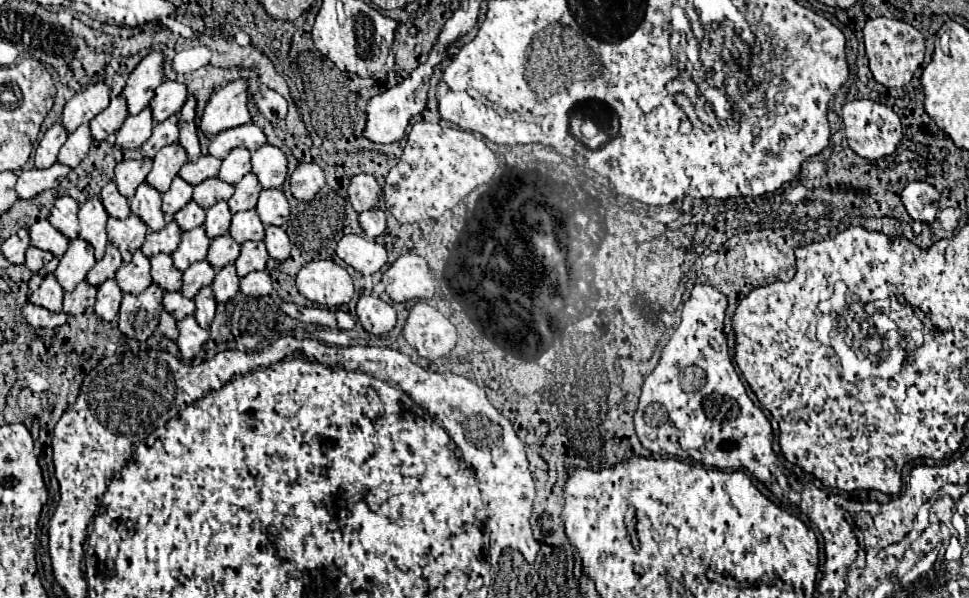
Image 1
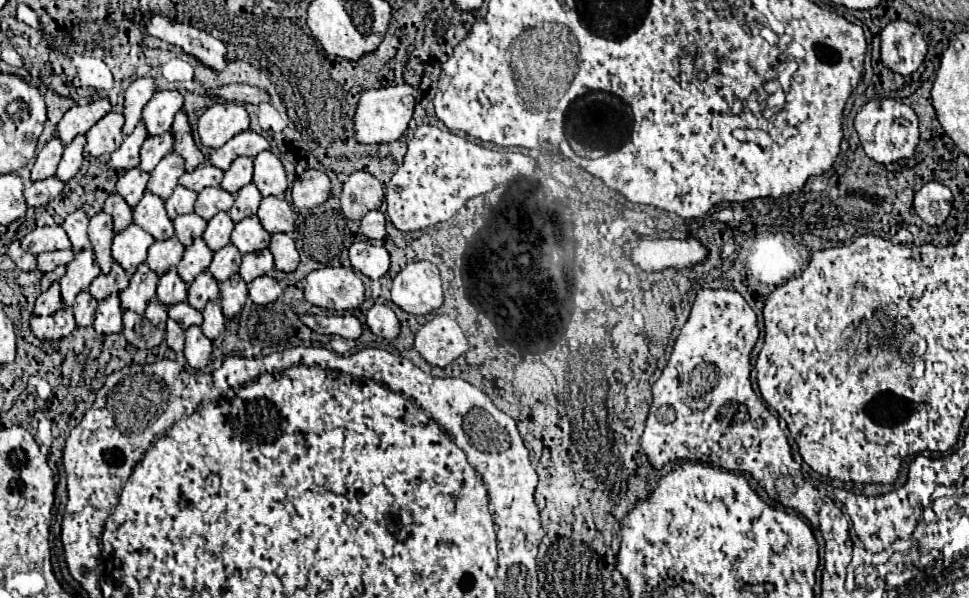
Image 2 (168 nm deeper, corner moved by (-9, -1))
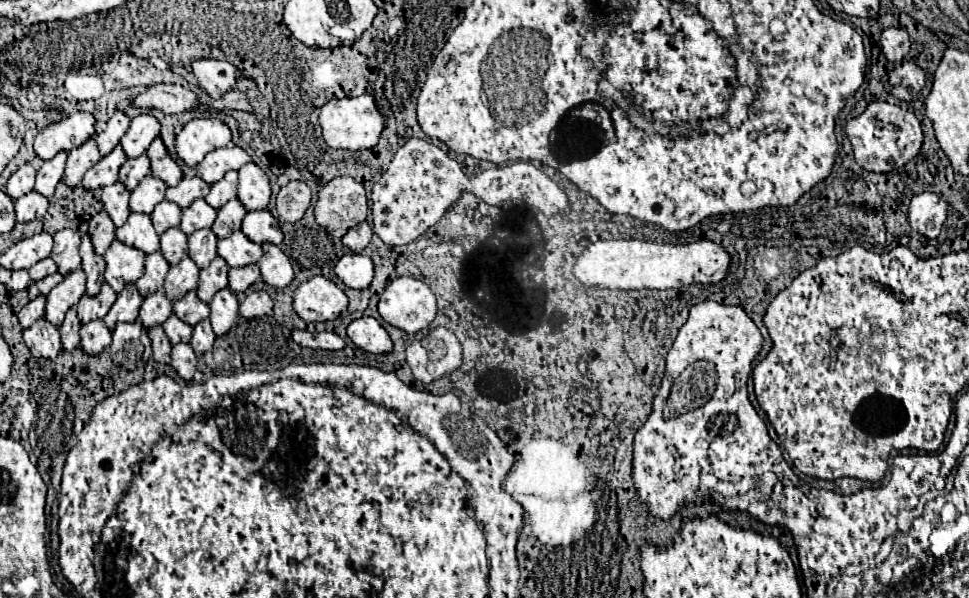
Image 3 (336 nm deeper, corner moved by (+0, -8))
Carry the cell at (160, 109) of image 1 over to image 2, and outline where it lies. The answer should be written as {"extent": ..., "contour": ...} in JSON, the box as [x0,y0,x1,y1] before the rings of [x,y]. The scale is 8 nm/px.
{"extent":[142,92,184,136],"contour":[[[156,92],[142,110],[142,122],[148,130],[148,136],[160,136],[168,132],[176,112],[182,108],[182,102],[184,98],[180,92]]]}

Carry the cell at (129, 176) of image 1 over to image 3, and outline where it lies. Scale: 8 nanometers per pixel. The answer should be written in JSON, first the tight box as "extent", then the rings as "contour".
{"extent":[103,181,129,227],"contour":[[[117,181],[115,185],[103,187],[103,205],[115,227],[121,227],[129,217],[129,189]]]}

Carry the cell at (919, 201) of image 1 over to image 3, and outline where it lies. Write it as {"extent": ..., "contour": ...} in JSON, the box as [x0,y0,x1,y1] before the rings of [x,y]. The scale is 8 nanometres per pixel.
{"extent":[909,193,947,239],"contour":[[[935,193],[913,195],[909,203],[909,225],[921,235],[935,239],[947,217],[947,203]]]}

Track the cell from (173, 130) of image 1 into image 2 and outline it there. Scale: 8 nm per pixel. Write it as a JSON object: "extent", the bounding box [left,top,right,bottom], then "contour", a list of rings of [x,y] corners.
{"extent":[140,132,172,172],"contour":[[[166,132],[156,138],[146,138],[146,142],[140,148],[140,170],[152,172],[154,166],[172,150],[172,134]]]}

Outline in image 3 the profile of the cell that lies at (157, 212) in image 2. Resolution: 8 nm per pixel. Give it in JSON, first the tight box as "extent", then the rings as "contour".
{"extent":[117,213,159,253],"contour":[[[131,213],[127,223],[117,229],[117,239],[125,245],[135,245],[143,253],[159,251],[159,235],[145,213]]]}

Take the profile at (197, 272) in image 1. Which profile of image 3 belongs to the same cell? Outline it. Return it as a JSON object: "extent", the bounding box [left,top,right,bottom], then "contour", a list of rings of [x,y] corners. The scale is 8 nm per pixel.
{"extent":[173,291,209,325],"contour":[[[191,291],[173,303],[173,313],[187,325],[197,325],[209,317],[209,305],[197,297],[197,291]]]}

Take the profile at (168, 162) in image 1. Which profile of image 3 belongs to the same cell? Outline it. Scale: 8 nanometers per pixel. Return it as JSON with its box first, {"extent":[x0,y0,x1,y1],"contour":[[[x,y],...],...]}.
{"extent":[129,175,167,215],"contour":[[[147,175],[137,185],[137,189],[131,193],[131,201],[129,201],[131,211],[151,215],[153,209],[155,209],[155,205],[165,199],[165,189],[167,189],[167,185],[159,177]]]}

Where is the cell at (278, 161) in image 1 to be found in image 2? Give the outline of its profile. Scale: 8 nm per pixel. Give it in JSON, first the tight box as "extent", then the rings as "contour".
{"extent":[252,152,288,196],"contour":[[[260,152],[254,158],[252,182],[262,196],[280,196],[288,188],[284,166],[272,152]]]}

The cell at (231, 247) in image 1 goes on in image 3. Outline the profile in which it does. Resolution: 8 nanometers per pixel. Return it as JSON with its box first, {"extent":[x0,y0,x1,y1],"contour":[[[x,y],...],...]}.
{"extent":[197,257,229,303],"contour":[[[215,257],[209,267],[201,269],[199,289],[197,289],[199,299],[205,301],[205,303],[209,303],[219,289],[227,287],[227,273],[229,273],[229,265],[221,257]]]}

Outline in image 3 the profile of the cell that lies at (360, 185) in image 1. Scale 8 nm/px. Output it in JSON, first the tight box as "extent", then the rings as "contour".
{"extent":[315,177,367,237],"contour":[[[335,177],[319,191],[315,219],[331,237],[343,237],[367,219],[365,187],[353,177]]]}

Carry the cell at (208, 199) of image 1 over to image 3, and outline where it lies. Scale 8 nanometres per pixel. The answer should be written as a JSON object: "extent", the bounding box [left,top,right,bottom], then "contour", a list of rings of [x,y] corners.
{"extent":[181,199,217,235],"contour":[[[197,199],[187,209],[183,209],[181,229],[183,229],[183,233],[191,235],[191,233],[195,233],[199,229],[211,227],[215,219],[217,219],[217,209],[207,205],[205,199]]]}

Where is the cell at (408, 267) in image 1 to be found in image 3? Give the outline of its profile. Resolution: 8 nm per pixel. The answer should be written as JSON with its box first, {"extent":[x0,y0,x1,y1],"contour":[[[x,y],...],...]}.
{"extent":[379,277,435,335],"contour":[[[397,277],[381,293],[379,315],[393,327],[415,335],[435,319],[435,295],[421,279]]]}

